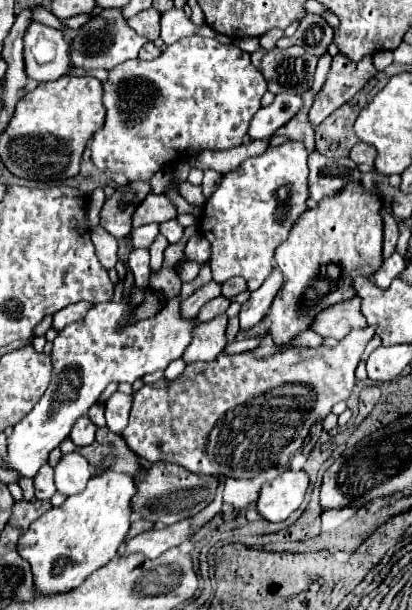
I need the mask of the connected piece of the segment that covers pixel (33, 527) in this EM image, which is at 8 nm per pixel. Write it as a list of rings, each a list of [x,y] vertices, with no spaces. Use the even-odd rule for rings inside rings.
[[[106,468],[98,476],[90,478],[84,492],[68,496],[62,506],[48,510],[44,516],[30,524],[26,534],[22,534],[18,546],[22,558],[26,558],[32,566],[38,594],[72,590],[118,554],[118,548],[130,530],[130,502],[134,494],[134,476]]]

